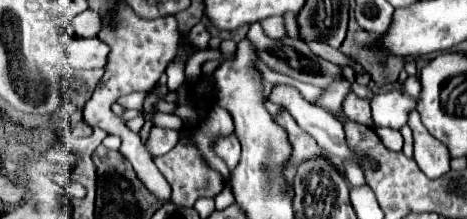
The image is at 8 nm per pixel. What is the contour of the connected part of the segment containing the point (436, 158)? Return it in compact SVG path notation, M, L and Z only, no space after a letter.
M417 110L409 114L409 126L415 136L415 162L427 178L437 180L449 172L449 158L445 158L445 150L433 142L431 134L425 130L421 118L415 112Z

